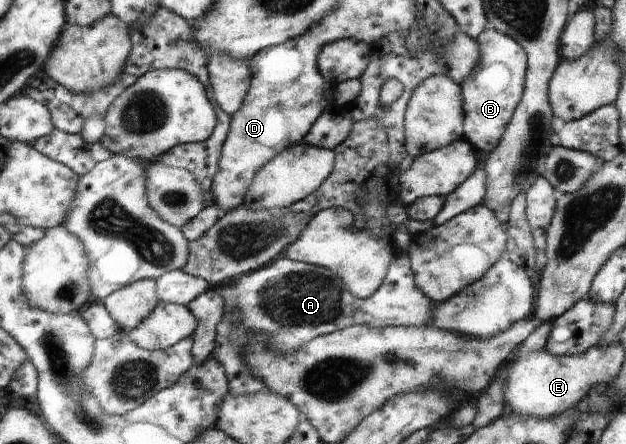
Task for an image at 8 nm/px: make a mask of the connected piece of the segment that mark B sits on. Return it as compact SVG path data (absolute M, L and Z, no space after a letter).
M486 28L476 40L481 50L480 63L461 86L465 110L463 138L478 150L490 154L501 143L514 112L520 106L528 74L528 54L512 37L495 29Z

